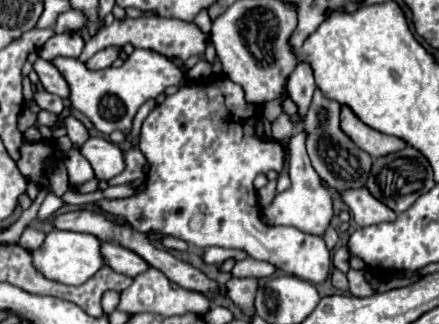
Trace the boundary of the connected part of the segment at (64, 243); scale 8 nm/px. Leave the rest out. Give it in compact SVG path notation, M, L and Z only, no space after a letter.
M52 230L44 244L32 252L34 266L50 280L62 282L62 284L84 284L90 280L102 266L104 266L104 256L100 256L100 240L96 236L88 236L84 232L64 232L64 230Z

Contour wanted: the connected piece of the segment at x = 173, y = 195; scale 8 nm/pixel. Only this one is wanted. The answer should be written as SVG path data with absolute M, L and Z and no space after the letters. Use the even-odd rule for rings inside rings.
M226 76L208 78L200 84L186 82L184 78L178 86L178 92L168 96L160 106L156 106L142 124L140 150L152 166L152 176L146 178L146 190L138 196L124 200L102 198L96 202L96 206L100 208L100 212L116 216L116 220L124 220L124 224L136 228L138 232L176 236L196 248L222 246L244 250L248 256L270 262L292 276L310 282L324 282L330 272L330 252L320 236L300 232L292 226L270 228L260 220L260 212L256 210L256 190L252 182L256 174L266 174L270 170L282 172L286 152L280 142L258 138L258 120L258 106L248 104L244 98L244 88L240 88L240 84L234 84Z

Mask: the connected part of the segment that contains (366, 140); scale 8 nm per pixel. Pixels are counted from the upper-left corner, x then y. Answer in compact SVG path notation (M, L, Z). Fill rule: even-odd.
M344 106L340 112L340 128L346 136L350 136L350 140L362 148L364 152L368 152L372 158L380 158L380 156L388 156L392 152L398 152L400 148L406 146L404 140L396 138L396 136L388 136L382 134L378 130L372 130L370 126L366 126L364 122L360 122L354 112Z

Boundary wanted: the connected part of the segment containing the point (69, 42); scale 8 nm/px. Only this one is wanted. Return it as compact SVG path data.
M64 32L64 34L54 34L39 50L39 56L51 61L58 56L68 56L68 58L78 58L80 52L84 50L84 40L78 32Z

